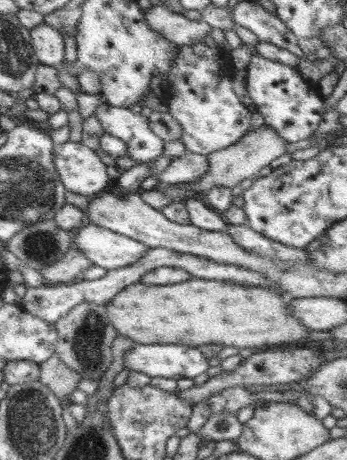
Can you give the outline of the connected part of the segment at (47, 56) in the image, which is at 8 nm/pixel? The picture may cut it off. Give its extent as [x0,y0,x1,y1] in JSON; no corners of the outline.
[30,23,65,67]

